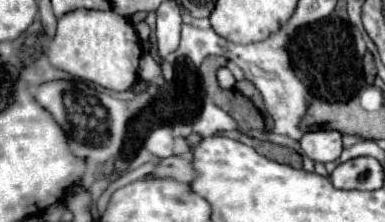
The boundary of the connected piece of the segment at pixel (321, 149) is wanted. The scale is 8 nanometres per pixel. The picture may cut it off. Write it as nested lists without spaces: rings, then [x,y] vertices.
[[[318,130],[306,132],[300,138],[300,146],[308,158],[314,162],[332,162],[340,158],[342,152],[342,134],[336,130]]]

